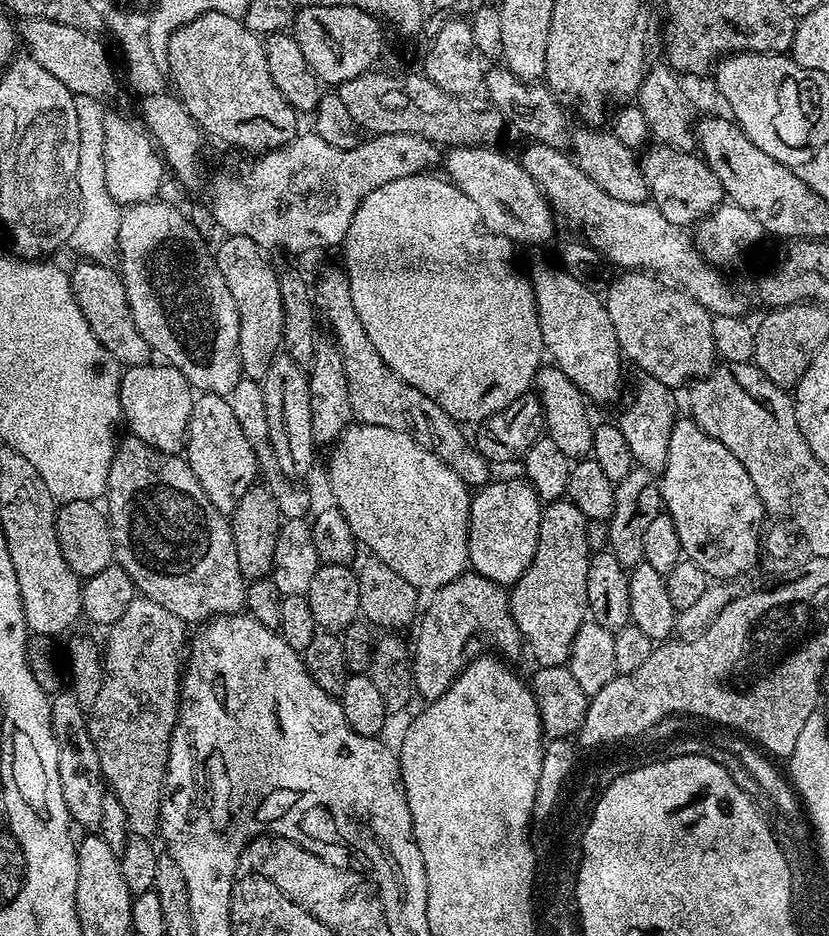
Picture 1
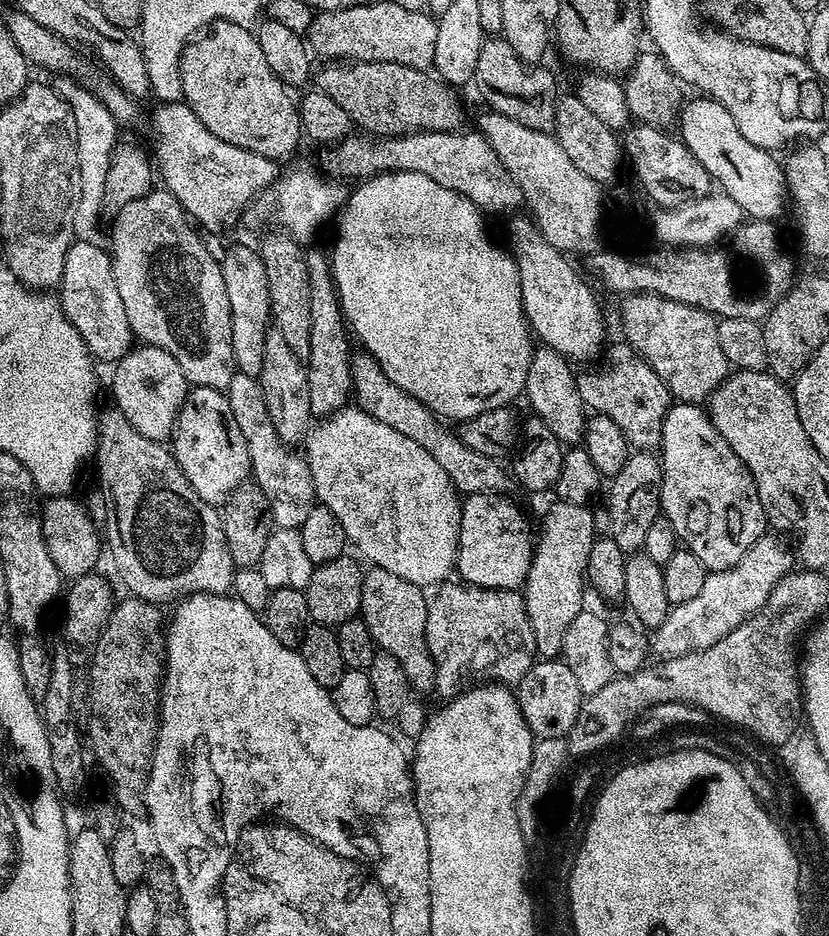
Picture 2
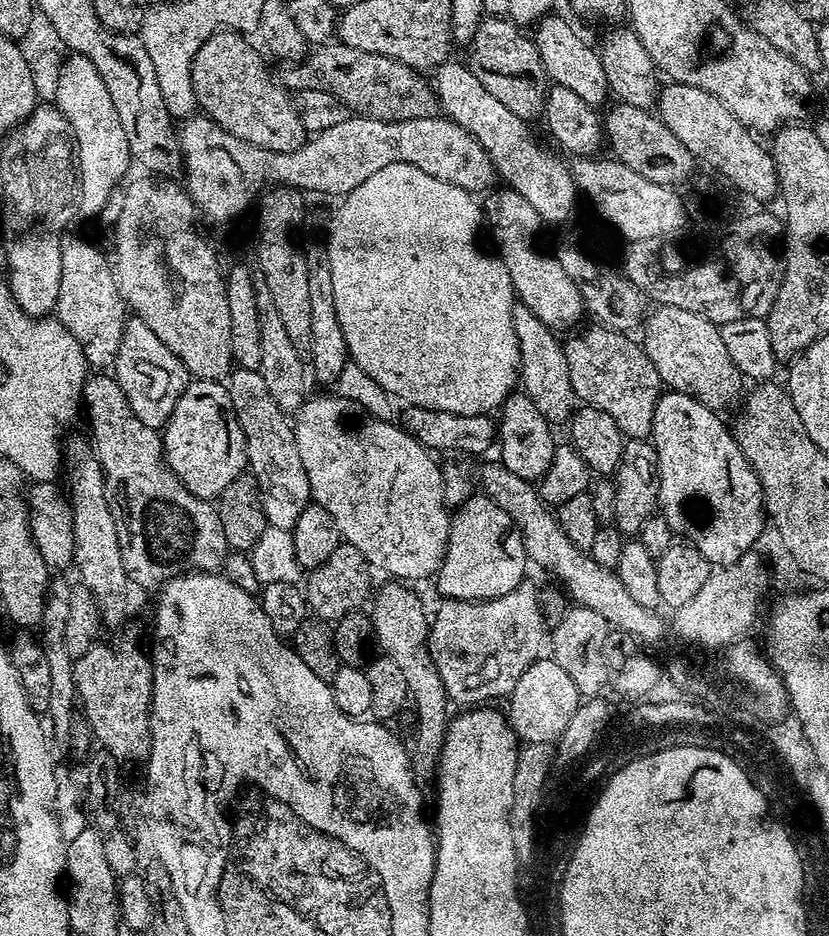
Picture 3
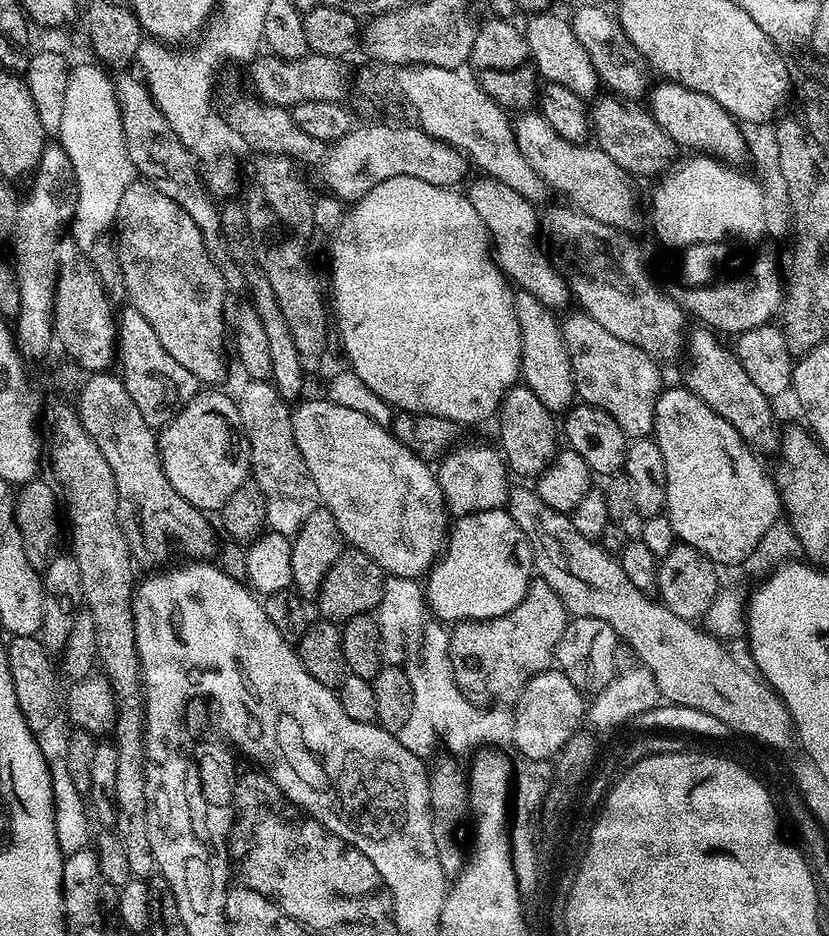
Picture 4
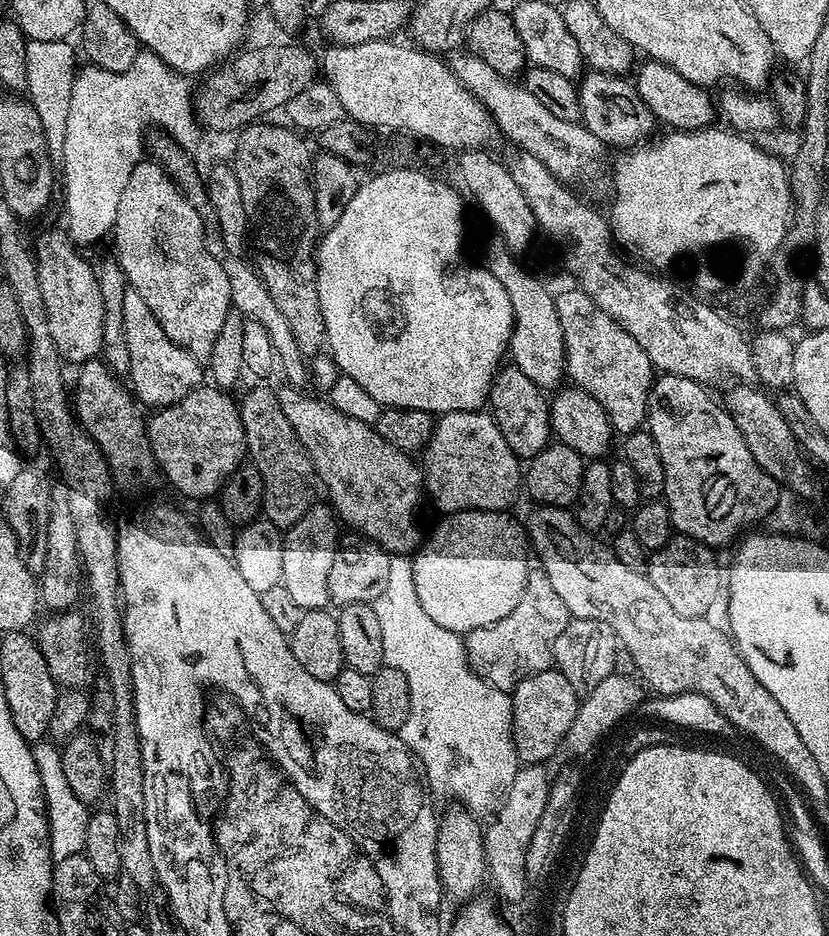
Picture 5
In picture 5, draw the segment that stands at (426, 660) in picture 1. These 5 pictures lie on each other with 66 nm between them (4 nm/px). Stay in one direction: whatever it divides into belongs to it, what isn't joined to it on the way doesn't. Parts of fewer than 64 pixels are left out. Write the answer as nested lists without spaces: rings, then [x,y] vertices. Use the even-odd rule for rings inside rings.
[[[533,567],[526,578],[522,598],[518,598],[518,606],[514,606],[514,610],[510,610],[506,618],[490,626],[476,628],[463,637],[468,664],[487,684],[494,688],[511,690],[525,676],[547,672],[553,667],[554,638],[558,638],[558,634],[566,630],[569,619],[566,602],[558,598],[544,569]]]

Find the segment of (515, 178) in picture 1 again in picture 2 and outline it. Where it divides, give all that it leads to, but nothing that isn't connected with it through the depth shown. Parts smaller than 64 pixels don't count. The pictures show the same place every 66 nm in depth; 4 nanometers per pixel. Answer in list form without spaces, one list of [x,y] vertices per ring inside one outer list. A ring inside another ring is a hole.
[[[479,130],[464,131],[414,132],[405,136],[382,136],[379,138],[369,134],[346,136],[335,146],[327,149],[329,168],[327,168],[327,171],[333,177],[345,178],[344,176],[349,176],[352,180],[357,179],[356,181],[361,178],[379,176],[381,172],[417,172],[418,174],[426,174],[426,178],[434,178],[434,182],[438,182],[438,186],[446,186],[450,190],[462,194],[470,202],[474,202],[481,213],[512,211],[512,213],[515,213],[517,211],[515,208],[524,204],[524,195],[518,186],[518,182],[514,178],[510,178],[506,166],[502,166],[498,154],[494,154],[490,142]]]

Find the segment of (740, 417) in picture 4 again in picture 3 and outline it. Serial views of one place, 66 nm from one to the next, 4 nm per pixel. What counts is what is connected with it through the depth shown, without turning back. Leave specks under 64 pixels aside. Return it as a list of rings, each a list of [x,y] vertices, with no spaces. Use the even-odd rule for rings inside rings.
[[[660,306],[655,311],[647,317],[648,334],[642,339],[642,347],[658,370],[661,385],[690,394],[707,408],[730,407],[740,396],[742,377],[722,343],[720,325],[702,318],[702,314],[690,314],[690,310],[678,310],[674,306]]]

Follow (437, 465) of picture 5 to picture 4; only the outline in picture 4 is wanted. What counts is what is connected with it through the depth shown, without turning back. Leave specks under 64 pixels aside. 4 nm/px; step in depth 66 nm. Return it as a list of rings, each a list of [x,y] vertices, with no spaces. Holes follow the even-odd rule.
[[[464,444],[461,448],[453,447],[439,461],[439,466],[435,469],[436,478],[440,483],[442,494],[444,495],[444,505],[449,513],[457,517],[468,515],[469,512],[485,512],[491,508],[504,508],[508,503],[508,493],[510,491],[510,483],[508,484],[508,476],[510,477],[510,469],[504,462],[504,457],[499,447],[488,444]]]

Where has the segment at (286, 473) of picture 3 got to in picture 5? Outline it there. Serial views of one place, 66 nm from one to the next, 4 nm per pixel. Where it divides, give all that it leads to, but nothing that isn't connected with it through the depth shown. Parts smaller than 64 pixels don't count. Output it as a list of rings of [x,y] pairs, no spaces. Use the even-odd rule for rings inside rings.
[[[252,388],[238,400],[244,446],[251,463],[262,474],[264,483],[263,515],[280,530],[286,530],[306,510],[310,510],[317,499],[318,479],[316,470],[295,433],[294,426],[282,412],[275,391],[268,388]]]

